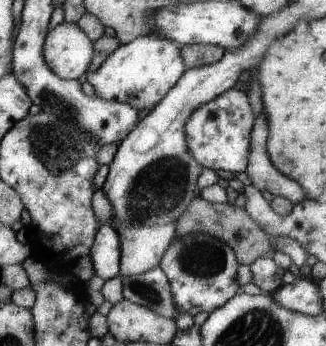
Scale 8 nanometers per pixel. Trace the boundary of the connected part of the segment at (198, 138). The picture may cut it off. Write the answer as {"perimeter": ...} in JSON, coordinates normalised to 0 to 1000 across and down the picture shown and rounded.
{"perimeter":[[[730,254],[690,260],[663,283],[607,309],[571,358],[580,436],[607,474],[687,497],[755,497],[767,468],[767,387],[776,387],[779,318],[767,312],[761,269]]]}

